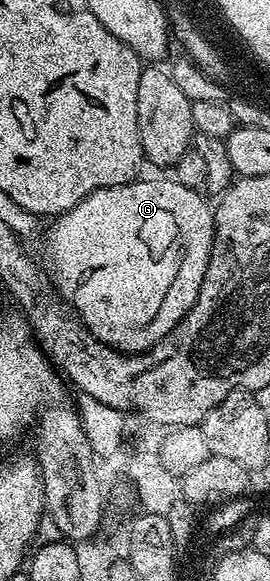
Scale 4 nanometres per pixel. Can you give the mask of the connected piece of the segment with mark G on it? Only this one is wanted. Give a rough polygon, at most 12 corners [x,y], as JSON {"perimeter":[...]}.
{"perimeter":[[171,176],[47,230],[89,332],[152,350],[193,308],[213,206]]}

